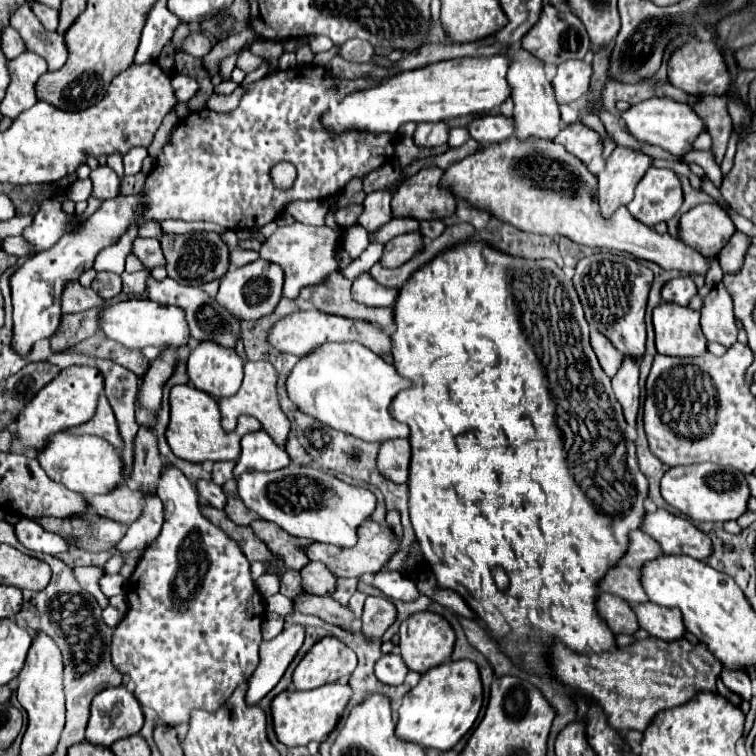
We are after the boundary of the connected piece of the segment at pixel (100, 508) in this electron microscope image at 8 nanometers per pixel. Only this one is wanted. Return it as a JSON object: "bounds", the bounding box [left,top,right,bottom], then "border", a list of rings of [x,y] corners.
{"bounds":[87,484,143,526],"border":[[[127,484],[111,494],[87,498],[87,502],[97,510],[99,516],[111,518],[125,526],[133,524],[143,514],[143,492],[133,492],[127,488]]]}

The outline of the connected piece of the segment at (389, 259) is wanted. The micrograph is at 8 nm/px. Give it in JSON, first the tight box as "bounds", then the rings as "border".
{"bounds":[381,232,423,268],"border":[[[419,232],[401,234],[387,242],[385,252],[381,256],[381,264],[385,268],[397,268],[397,266],[409,262],[421,248],[423,248],[423,236]]]}

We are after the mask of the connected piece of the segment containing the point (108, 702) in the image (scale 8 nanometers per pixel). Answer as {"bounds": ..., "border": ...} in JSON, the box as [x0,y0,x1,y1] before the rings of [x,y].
{"bounds":[87,688,143,746],"border":[[[107,688],[95,696],[87,724],[87,742],[111,746],[115,740],[133,736],[143,726],[143,710],[125,688]]]}

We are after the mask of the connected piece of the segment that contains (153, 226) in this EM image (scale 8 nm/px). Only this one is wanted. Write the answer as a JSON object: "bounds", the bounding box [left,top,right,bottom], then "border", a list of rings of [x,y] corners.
{"bounds":[138,220,161,238],"border":[[[150,220],[140,227],[138,235],[141,237],[159,238],[161,236],[160,224],[158,222],[155,222],[154,220]]]}

